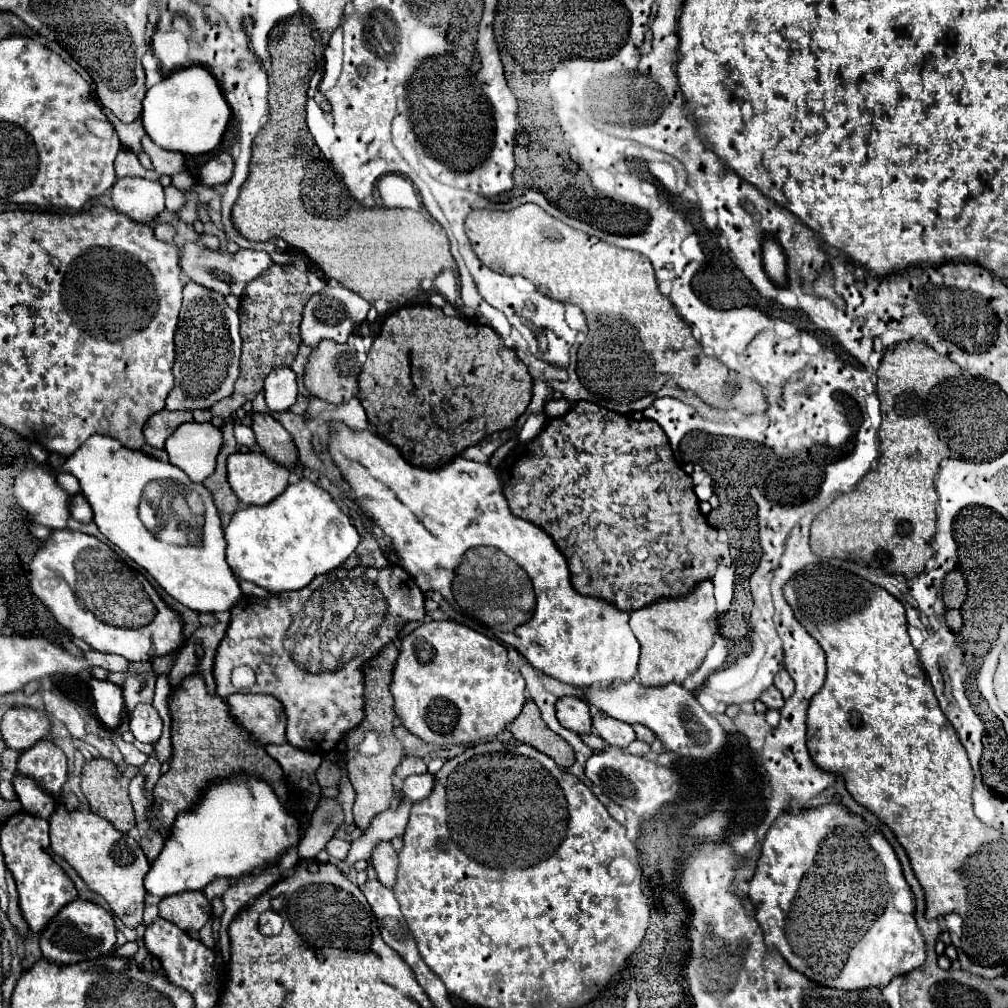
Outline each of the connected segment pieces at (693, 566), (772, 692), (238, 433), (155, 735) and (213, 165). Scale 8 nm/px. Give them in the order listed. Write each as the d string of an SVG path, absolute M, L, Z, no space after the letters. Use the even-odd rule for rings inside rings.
M579 401L575 403L575 407L563 415L563 417L557 417L557 419L549 419L543 427L543 431L539 433L539 437L535 437L533 441L525 443L525 445L519 445L501 465L499 465L499 475L501 475L501 481L505 483L505 497L509 501L509 507L511 507L511 513L525 519L525 521L531 521L535 523L537 527L545 529L553 541L557 543L559 551L565 555L567 559L567 565L569 565L569 571L571 571L571 583L573 587L581 593L581 595L589 595L589 597L599 597L599 599L605 599L605 601L613 601L619 609L623 611L635 611L635 609L641 609L657 599L663 599L663 597L681 597L681 595L687 595L701 579L711 579L715 569L717 569L717 563L723 561L723 563L731 563L731 557L729 557L729 545L723 545L723 543L717 543L717 529L713 529L707 519L701 515L699 511L699 499L693 491L693 483L691 483L691 477L681 471L681 467L677 465L673 453L671 453L671 447L667 443L667 437L663 433L661 427L657 427L655 421L649 421L649 419L641 419L641 421L635 421L635 419L629 419L625 415L617 415L613 411L607 411L605 407L599 407L595 403L587 403L587 401ZM637 547L645 547L649 551L649 557L647 561L635 561L633 557L633 549Z
M777 687L765 689L765 693L761 695L761 701L763 701L769 709L781 709L783 703L785 703L785 699L783 699L783 695L781 695L781 691L779 691Z
M241 423L235 425L235 439L237 439L237 445L241 445L241 447L253 449L257 445L255 435L253 435L253 429L247 427L247 425L241 425Z
M143 703L131 711L129 725L131 725L131 733L141 743L157 743L163 729L163 721L155 711L155 707Z
M219 153L217 157L213 157L209 163L205 163L201 167L199 179L201 179L201 183L205 183L209 187L217 187L217 185L225 185L231 175L233 175L231 155L229 153Z

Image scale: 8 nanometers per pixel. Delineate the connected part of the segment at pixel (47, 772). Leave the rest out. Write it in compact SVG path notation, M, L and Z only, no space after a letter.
M43 739L23 751L17 773L33 777L45 791L59 797L59 789L67 781L67 757L53 741Z

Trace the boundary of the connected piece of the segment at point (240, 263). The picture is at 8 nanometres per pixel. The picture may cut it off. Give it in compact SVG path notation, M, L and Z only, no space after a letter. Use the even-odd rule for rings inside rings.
M187 241L181 247L179 263L181 263L183 275L189 281L203 285L205 289L211 289L211 291L221 293L221 295L237 295L239 297L243 293L243 287L249 281L253 281L267 267L271 267L271 257L265 251L251 251L251 249L239 249L233 255L233 253L227 253L227 251L215 251L215 249L207 249L207 247L201 247L197 243Z

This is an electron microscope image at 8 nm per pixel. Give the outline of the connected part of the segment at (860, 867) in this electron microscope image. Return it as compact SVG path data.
M819 805L813 809L801 809L801 813L785 813L785 817L779 817L769 827L765 841L761 845L761 857L757 859L755 875L749 881L747 897L753 903L755 919L757 919L759 927L763 929L765 945L769 951L779 951L779 955L789 963L791 969L797 969L799 973L803 973L805 977L809 977L811 981L815 981L819 985L853 991L853 989L869 989L869 987L883 989L885 985L889 985L889 981L893 977L907 975L909 971L913 971L925 963L925 957L927 957L925 937L915 923L915 913L905 913L897 907L897 893L901 889L911 889L911 887L907 885L899 857L897 857L895 849L891 847L891 843L885 839L885 835L881 831L877 831L875 827L871 827L863 817L857 817L857 813L849 813L849 809L845 809L843 805Z

